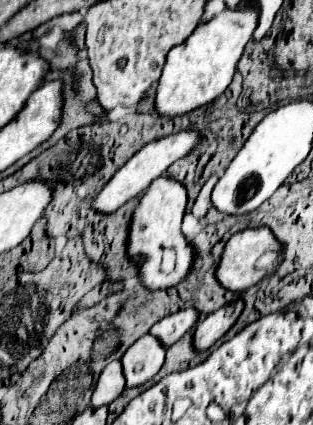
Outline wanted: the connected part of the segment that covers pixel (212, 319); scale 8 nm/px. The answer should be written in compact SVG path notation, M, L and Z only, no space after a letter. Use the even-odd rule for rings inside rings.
M239 298L235 302L235 310L233 312L225 312L227 308L219 308L211 314L207 314L199 324L197 324L197 330L195 330L195 338L193 338L193 344L195 348L201 352L201 350L207 350L209 346L213 346L239 318L241 310L243 310L243 300Z

